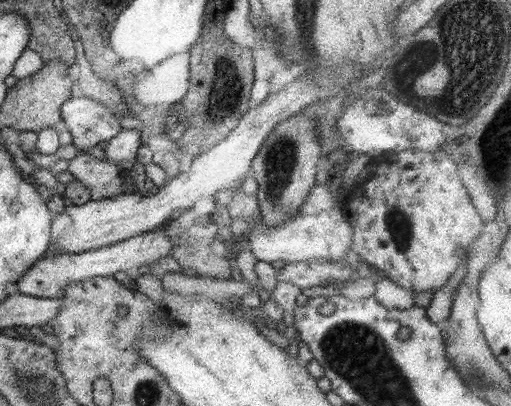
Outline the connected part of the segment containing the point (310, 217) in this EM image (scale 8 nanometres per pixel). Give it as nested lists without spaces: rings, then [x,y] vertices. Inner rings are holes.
[[[324,183],[316,184],[313,190],[309,190],[309,196],[299,208],[299,212],[287,222],[283,222],[283,225],[267,228],[259,222],[248,225],[247,231],[250,231],[247,248],[257,261],[269,264],[274,261],[291,264],[313,260],[343,264],[351,245],[351,227],[343,217],[336,195],[331,193]]]

